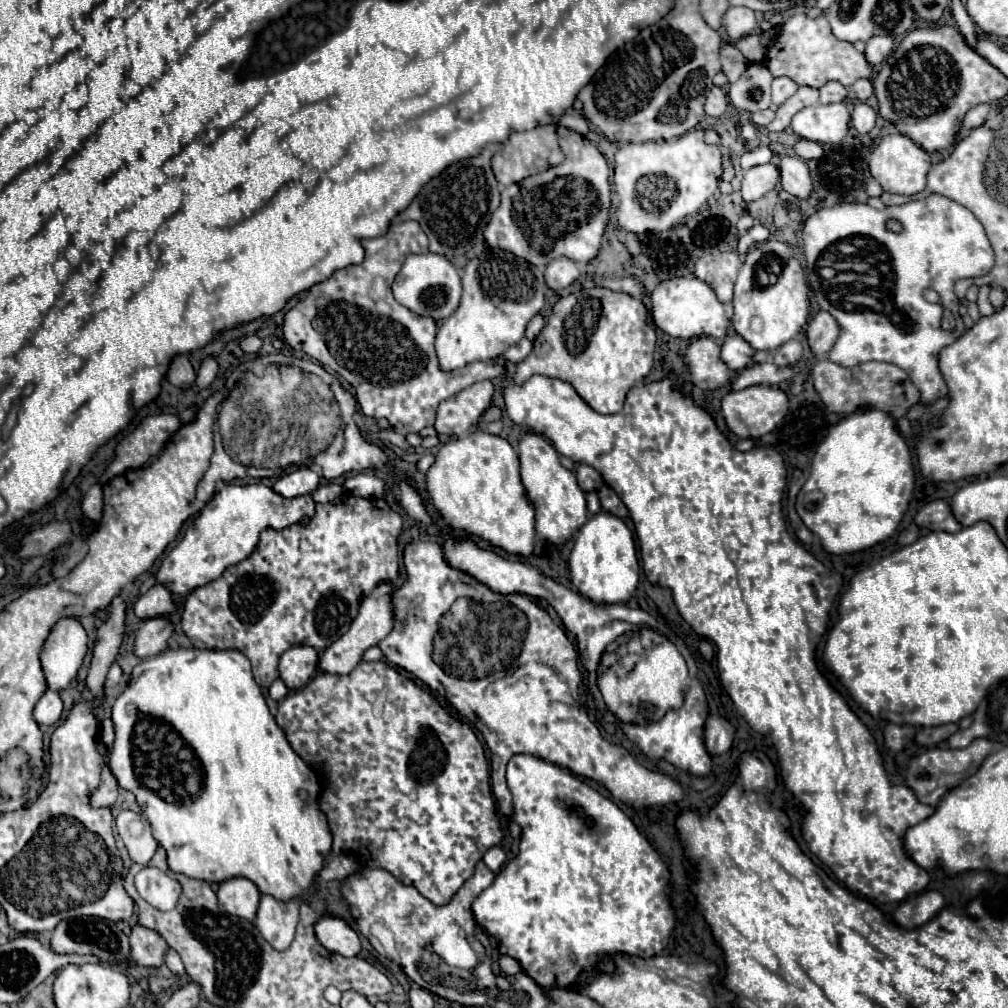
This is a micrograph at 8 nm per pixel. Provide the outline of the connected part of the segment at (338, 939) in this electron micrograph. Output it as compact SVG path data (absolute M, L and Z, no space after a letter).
M323 914L315 922L315 936L327 950L341 956L357 956L361 950L357 932L345 920L331 914Z

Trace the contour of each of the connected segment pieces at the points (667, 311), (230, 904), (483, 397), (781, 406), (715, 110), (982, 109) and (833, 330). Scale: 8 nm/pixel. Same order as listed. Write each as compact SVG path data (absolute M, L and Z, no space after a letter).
M673 278L661 282L653 294L653 322L657 328L661 328L665 334L691 340L699 336L711 336L717 340L723 340L731 326L731 304L719 302L715 298L715 292L707 282L699 282L699 278Z
M231 878L219 884L217 898L219 898L219 910L223 910L225 914L253 922L259 908L261 892L247 878Z
M483 380L443 400L437 408L437 420L435 420L437 434L447 436L467 434L469 428L479 422L481 414L491 404L491 398L493 398L493 384L489 380Z
M749 386L743 390L729 390L721 400L723 418L733 434L739 438L761 438L775 430L775 426L785 418L789 410L789 398L781 388L773 386Z
M713 86L707 96L707 102L705 102L705 114L707 116L721 116L727 110L727 104L729 104L729 98L727 98L725 90L719 86Z
M979 104L977 108L971 108L965 118L963 118L963 126L961 126L961 132L969 132L977 126L983 126L983 122L987 120L987 112L989 112L989 106L987 104Z
M817 312L807 328L807 340L811 346L811 352L815 356L829 354L831 346L835 344L835 338L839 338L839 324L835 318L827 312Z

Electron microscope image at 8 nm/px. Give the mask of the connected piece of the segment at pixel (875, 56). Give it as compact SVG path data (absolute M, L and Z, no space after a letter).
M875 36L867 42L867 48L865 48L865 56L867 56L867 62L871 66L879 66L885 62L885 58L893 52L893 38L891 36Z

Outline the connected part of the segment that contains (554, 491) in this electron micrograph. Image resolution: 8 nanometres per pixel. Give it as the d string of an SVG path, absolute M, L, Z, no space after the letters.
M527 432L519 440L519 462L521 462L523 486L535 508L537 534L551 544L563 544L587 520L585 492L579 488L575 474L561 466L557 450L541 434Z

